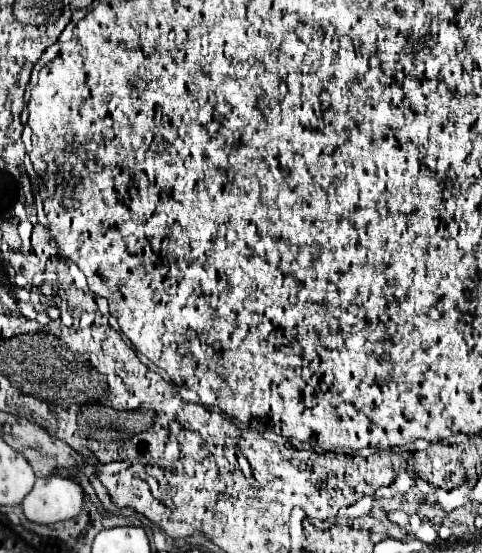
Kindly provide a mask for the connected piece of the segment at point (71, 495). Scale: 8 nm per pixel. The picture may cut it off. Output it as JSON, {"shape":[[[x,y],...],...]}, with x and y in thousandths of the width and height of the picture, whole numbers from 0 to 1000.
{"shape":[[[129,861],[79,864],[66,890],[50,901],[46,922],[75,948],[112,948],[154,940],[178,915],[174,886]]]}

